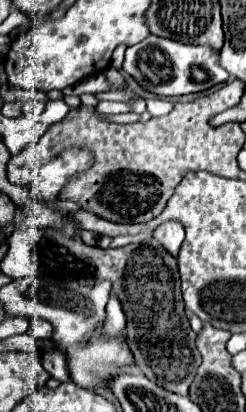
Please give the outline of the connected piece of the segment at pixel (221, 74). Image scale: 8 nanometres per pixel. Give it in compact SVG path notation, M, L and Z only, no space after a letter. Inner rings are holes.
M148 36L140 44L126 48L124 70L148 92L158 96L184 96L204 92L216 84L228 82L230 74L220 66L220 56L208 46L182 44L160 36Z

